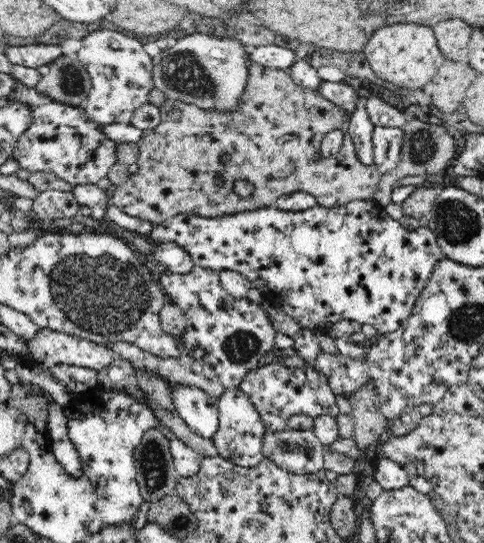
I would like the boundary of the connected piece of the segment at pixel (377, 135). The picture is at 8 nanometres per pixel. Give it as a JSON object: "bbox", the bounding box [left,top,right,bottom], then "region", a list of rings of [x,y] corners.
{"bbox":[371,126,404,173],"region":[[[375,126],[371,135],[374,164],[382,173],[394,170],[401,159],[404,130],[401,128]]]}

